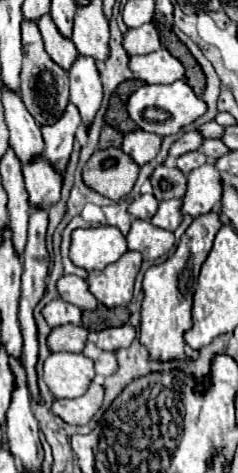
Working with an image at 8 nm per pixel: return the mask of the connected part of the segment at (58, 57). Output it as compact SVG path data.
M43 16L43 20L37 22L43 44L45 44L45 52L49 54L49 58L59 64L65 72L69 72L69 68L73 66L73 62L77 60L77 52L75 48L71 48L71 40L63 40L63 36L59 36L59 30L55 28L55 24L51 24L51 16Z

